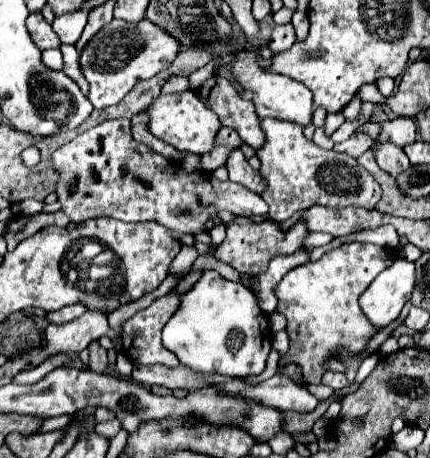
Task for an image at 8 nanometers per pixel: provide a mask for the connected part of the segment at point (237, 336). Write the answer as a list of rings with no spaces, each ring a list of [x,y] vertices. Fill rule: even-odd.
[[[205,270],[201,280],[183,296],[181,308],[163,328],[163,344],[171,350],[183,366],[195,368],[197,372],[217,372],[225,376],[257,376],[265,370],[271,352],[271,330],[267,316],[259,310],[257,298],[241,282],[229,282],[213,270]]]

